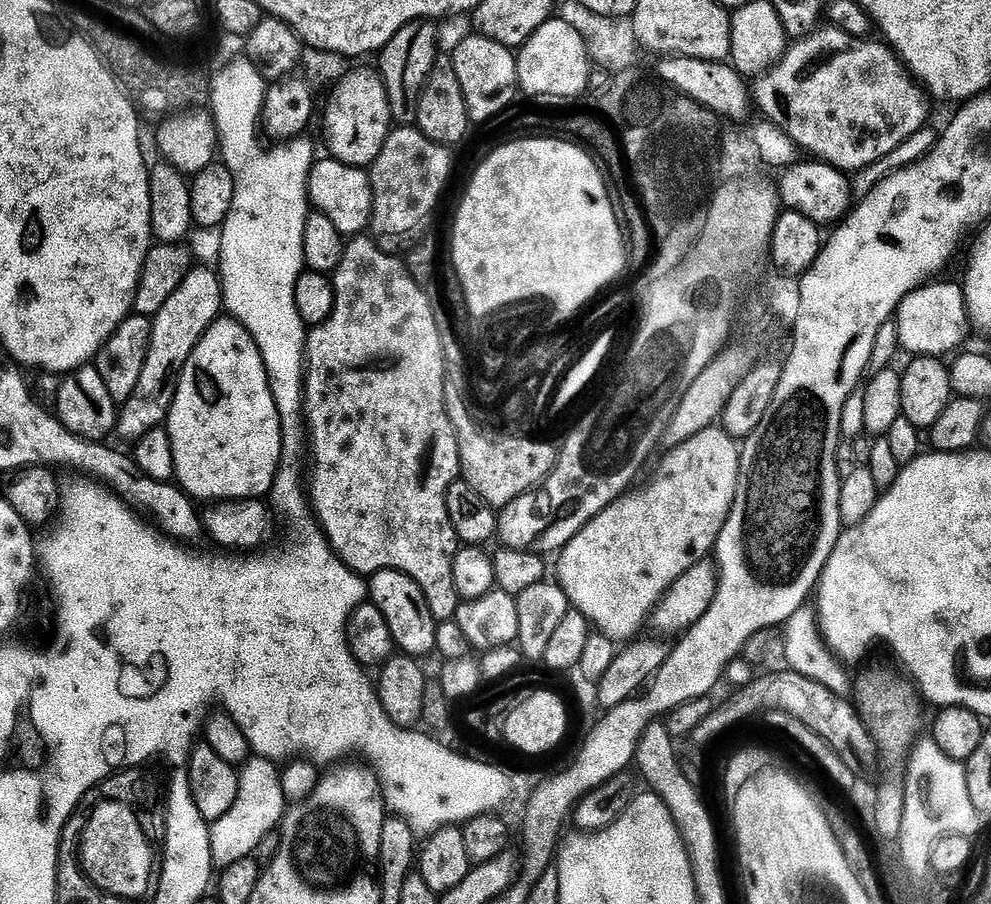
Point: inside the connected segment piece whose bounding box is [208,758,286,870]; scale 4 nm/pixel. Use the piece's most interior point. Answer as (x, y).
(260, 808)

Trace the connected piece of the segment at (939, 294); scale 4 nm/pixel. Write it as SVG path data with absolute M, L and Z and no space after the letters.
M929 282L922 288L915 288L896 308L894 319L900 348L912 352L908 354L913 357L944 358L947 357L947 352L955 353L964 340L964 324L966 328L968 320L967 308L964 305L964 291L959 283L936 283Z

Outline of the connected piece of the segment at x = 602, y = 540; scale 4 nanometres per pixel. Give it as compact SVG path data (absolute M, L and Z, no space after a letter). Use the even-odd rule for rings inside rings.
M713 426L702 430L702 434L694 434L694 438L675 445L671 450L673 452L666 453L664 461L657 466L649 484L613 501L600 515L582 526L571 542L558 552L560 561L556 564L555 579L575 611L584 608L581 613L584 615L588 608L592 608L592 604L604 604L600 596L620 596L620 600L608 600L608 628L616 624L616 628L612 628L612 641L615 642L616 632L624 632L624 642L628 642L633 639L628 634L628 628L641 631L641 627L636 624L620 624L620 620L636 620L636 616L648 620L673 582L682 578L690 566L705 559L715 549L716 539L720 536L722 526L734 506L736 491L740 488L742 448L723 427Z

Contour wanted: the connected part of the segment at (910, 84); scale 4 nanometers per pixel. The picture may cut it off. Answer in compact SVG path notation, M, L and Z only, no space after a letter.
M831 26L817 27L811 36L799 37L799 39L785 51L783 60L781 60L779 64L775 64L767 75L755 81L755 84L757 83L756 88L754 84L755 107L757 104L757 106L765 112L764 116L767 117L769 121L772 121L777 127L781 128L786 135L789 135L805 153L810 154L810 152L813 152L813 154L816 155L813 157L815 157L817 161L833 164L845 174L860 172L863 168L868 168L871 164L878 163L879 160L886 158L888 160L902 143L906 142L912 134L916 134L918 130L922 130L930 120L930 118L928 118L929 97L926 95L925 89L917 83L912 73L904 67L903 60L892 51L887 43L879 42L880 44L875 44L874 41L875 39L872 38L859 40Z

